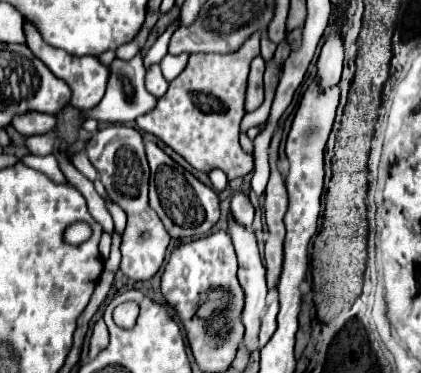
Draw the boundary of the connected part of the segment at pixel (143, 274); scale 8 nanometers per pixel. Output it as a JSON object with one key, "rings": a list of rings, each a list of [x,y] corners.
{"rings":[[[108,125],[100,129],[86,145],[86,153],[96,167],[100,181],[104,183],[110,197],[124,209],[128,215],[128,225],[122,237],[122,263],[120,271],[134,279],[134,281],[146,281],[158,273],[158,269],[164,263],[166,249],[170,245],[170,235],[166,233],[160,217],[152,207],[148,205],[148,179],[150,179],[150,167],[146,161],[144,141],[142,133],[128,125]]]}

